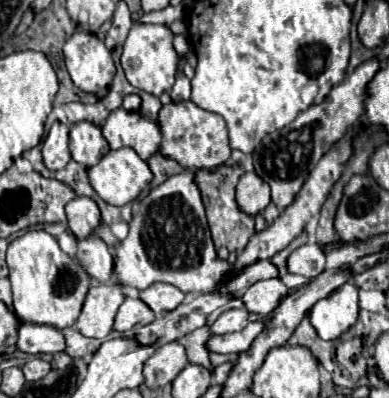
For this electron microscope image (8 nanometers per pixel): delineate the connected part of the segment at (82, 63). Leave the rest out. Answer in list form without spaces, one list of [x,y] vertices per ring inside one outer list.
[[[76,32],[66,40],[64,62],[72,82],[92,94],[108,88],[116,72],[110,50],[90,32]]]

